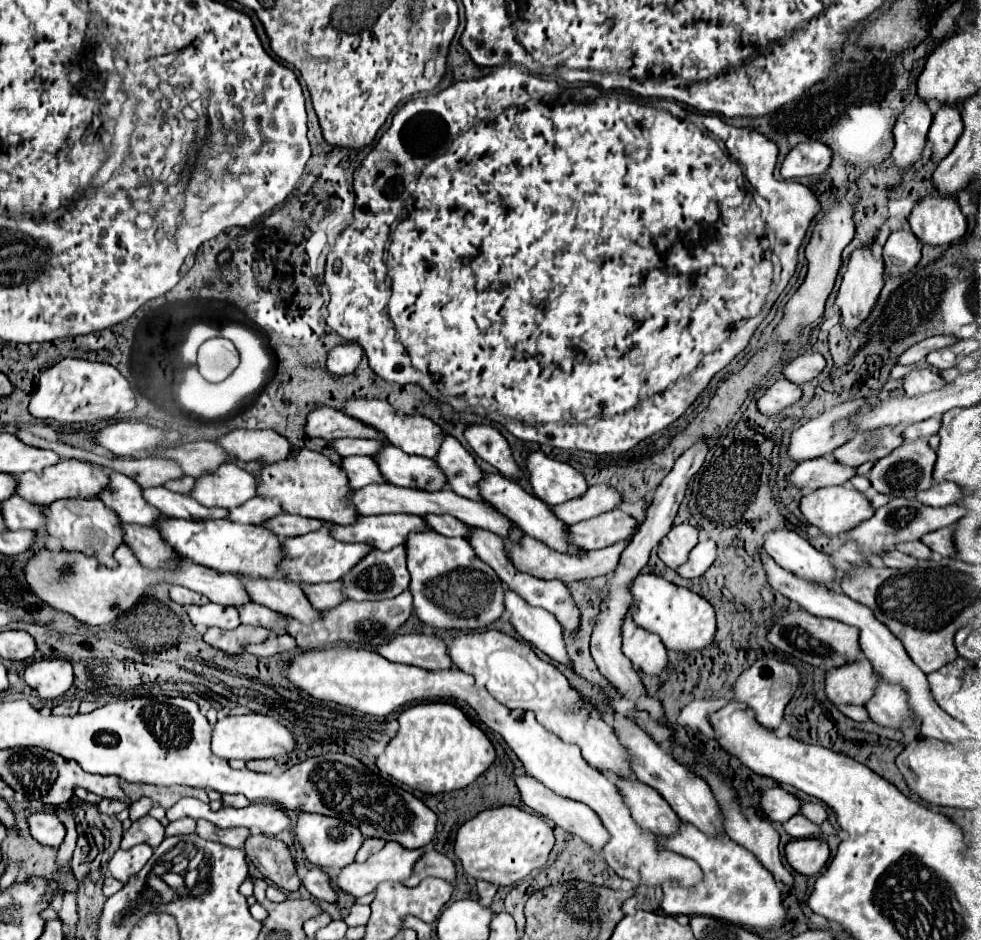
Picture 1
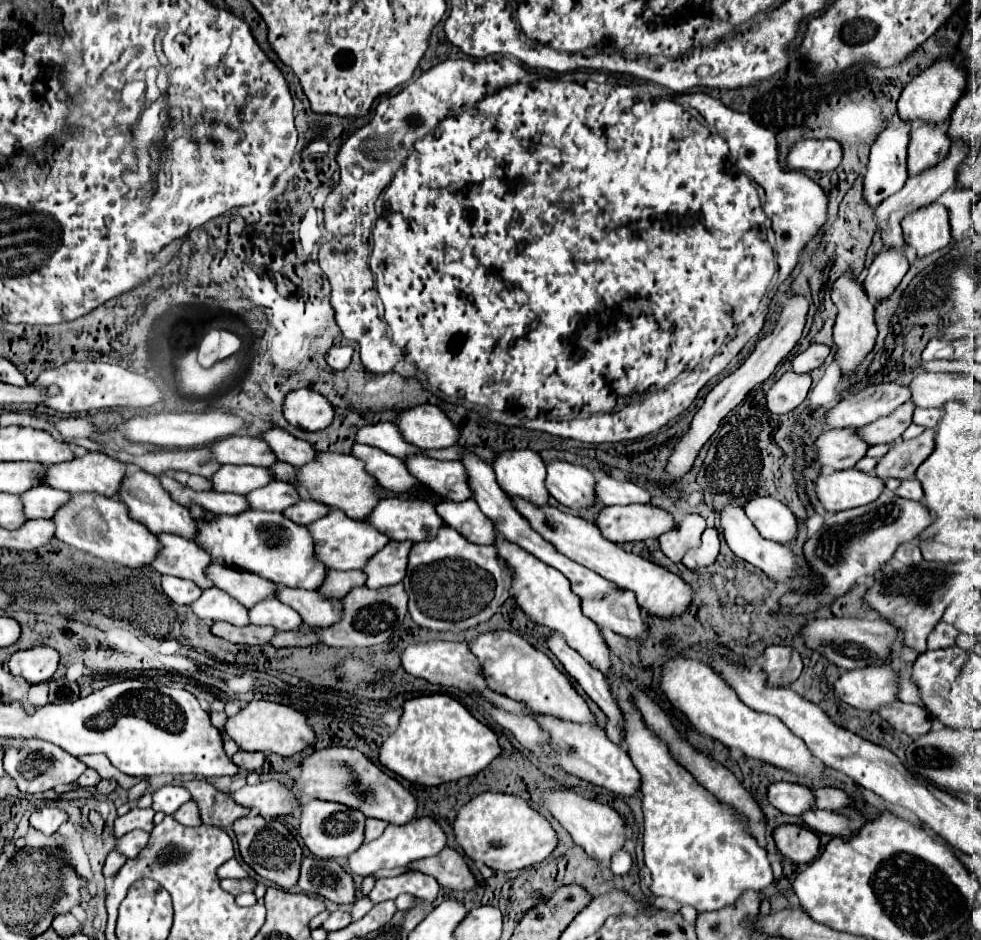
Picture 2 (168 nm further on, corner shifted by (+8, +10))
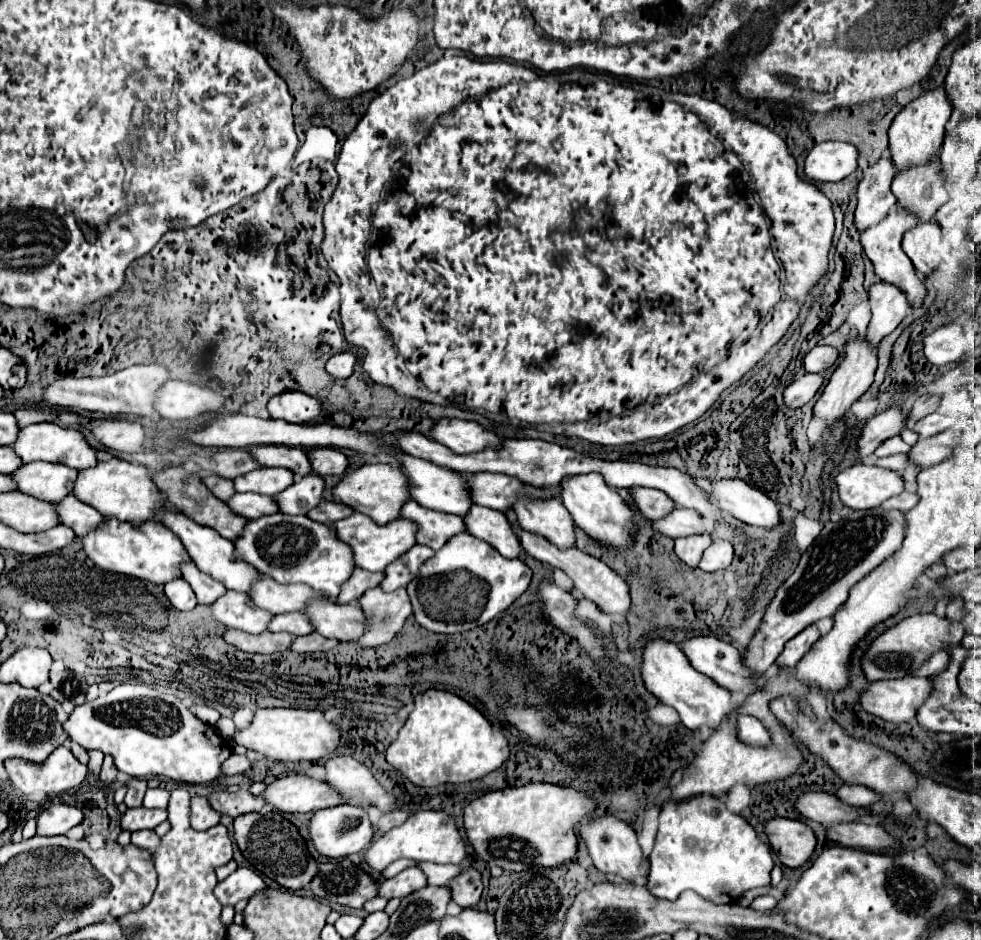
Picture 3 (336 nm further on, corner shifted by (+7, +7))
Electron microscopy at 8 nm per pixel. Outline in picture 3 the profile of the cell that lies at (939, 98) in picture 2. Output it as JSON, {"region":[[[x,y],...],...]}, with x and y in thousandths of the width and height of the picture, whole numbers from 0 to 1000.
{"region":[[[953,94],[941,98],[937,104],[929,106],[920,117],[912,123],[908,136],[906,136],[906,160],[910,166],[910,172],[914,181],[923,181],[929,174],[943,174],[951,166],[955,166],[961,145],[963,145],[963,132],[969,126],[971,111],[965,104],[963,94]]]}

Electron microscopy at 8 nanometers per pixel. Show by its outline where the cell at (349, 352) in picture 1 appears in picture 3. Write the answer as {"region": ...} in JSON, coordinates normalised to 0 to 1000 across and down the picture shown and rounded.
{"region":[[[348,374],[335,381],[333,385],[333,396],[341,402],[356,402],[360,398],[360,389],[362,389],[364,381],[360,374]]]}

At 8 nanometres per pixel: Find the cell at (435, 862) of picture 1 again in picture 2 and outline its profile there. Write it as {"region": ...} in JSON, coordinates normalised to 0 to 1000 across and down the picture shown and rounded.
{"region":[[[451,903],[444,912],[434,912],[418,920],[424,927],[440,931],[449,944],[461,948],[479,948],[485,944],[485,933],[465,903]]]}

